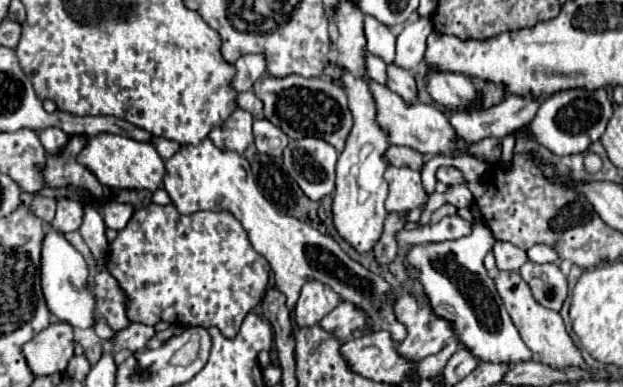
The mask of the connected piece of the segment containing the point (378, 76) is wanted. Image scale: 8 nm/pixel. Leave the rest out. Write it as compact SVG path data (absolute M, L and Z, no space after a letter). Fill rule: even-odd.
M371 53L367 55L367 77L369 79L373 79L373 81L377 81L381 85L387 85L387 73L385 73L385 69L387 69L387 63L381 61L381 57L371 55Z

